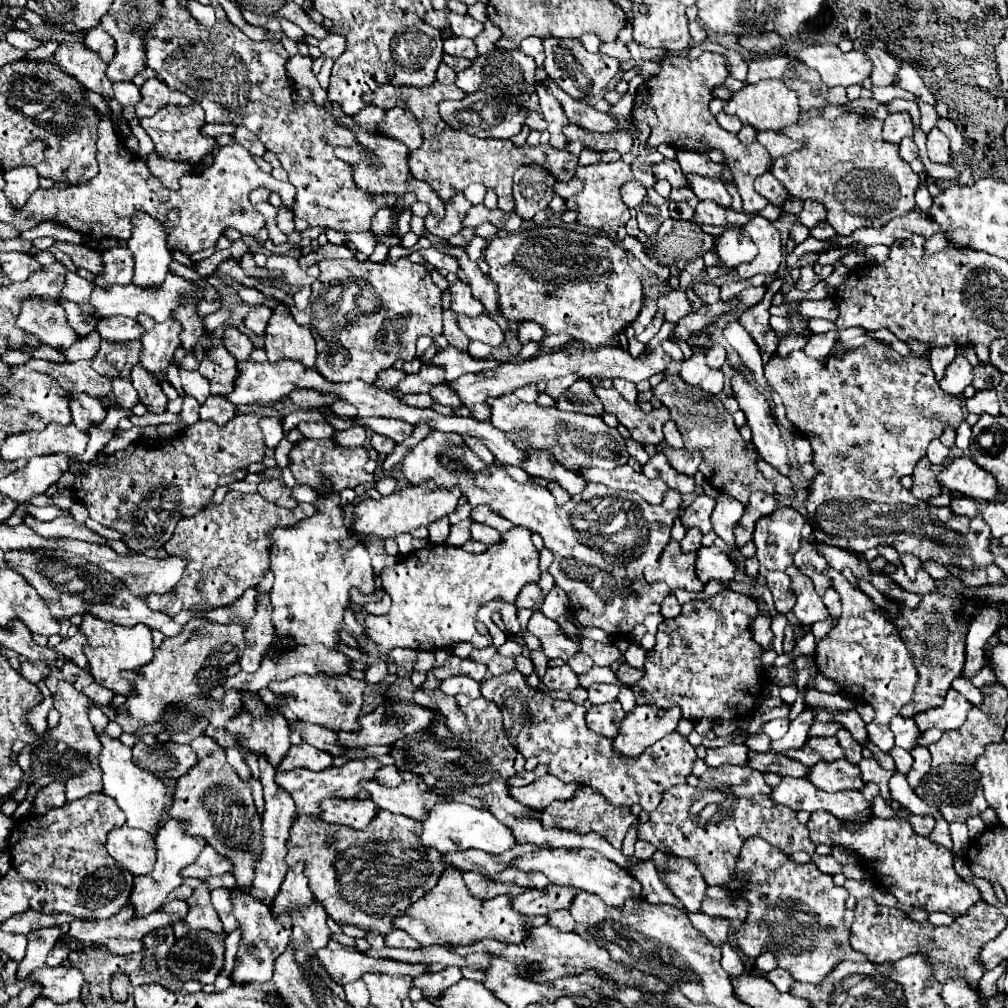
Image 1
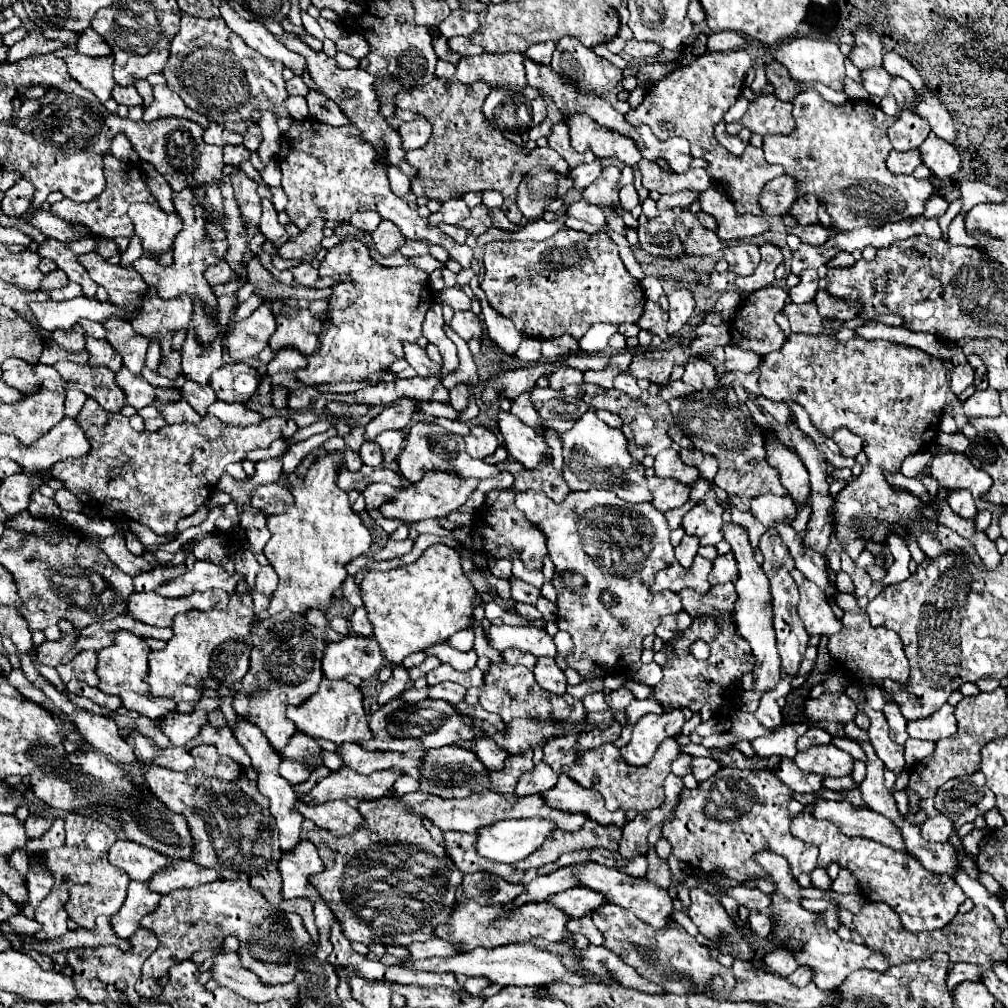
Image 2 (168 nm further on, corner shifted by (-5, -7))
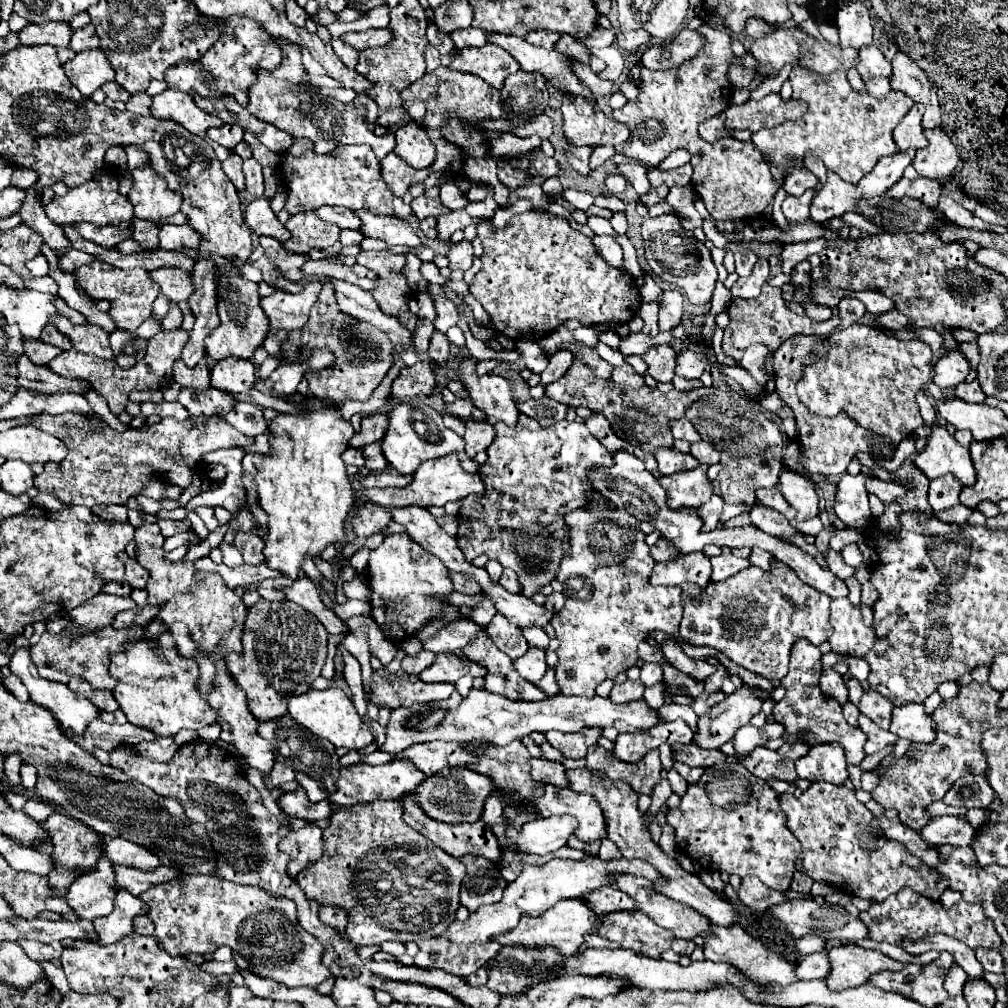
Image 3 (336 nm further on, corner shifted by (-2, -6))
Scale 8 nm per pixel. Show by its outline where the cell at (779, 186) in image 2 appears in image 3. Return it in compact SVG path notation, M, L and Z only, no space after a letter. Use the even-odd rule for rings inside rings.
M798 166L790 174L786 174L784 190L790 196L802 196L806 190L814 190L816 184L818 184L818 178L810 170L806 170L804 166Z

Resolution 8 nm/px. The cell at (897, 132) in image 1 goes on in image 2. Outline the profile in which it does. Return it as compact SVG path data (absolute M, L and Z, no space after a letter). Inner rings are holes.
M901 109L897 121L889 127L891 145L899 151L917 149L929 135L929 123L909 109Z

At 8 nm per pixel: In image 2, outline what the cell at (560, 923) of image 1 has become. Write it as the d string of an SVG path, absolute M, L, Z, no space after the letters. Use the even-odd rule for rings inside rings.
M589 915L587 917L579 917L579 919L571 919L571 925L567 925L567 927L571 929L571 933L585 935L593 945L603 945L603 941L605 941Z

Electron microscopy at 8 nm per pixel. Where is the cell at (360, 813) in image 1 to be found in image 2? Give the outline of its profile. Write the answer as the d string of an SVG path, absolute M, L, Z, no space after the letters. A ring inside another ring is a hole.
M297 801L295 809L305 819L313 821L321 829L331 831L337 837L349 835L363 823L363 817L359 817L359 811L345 801L327 801L323 805L307 805L303 801Z

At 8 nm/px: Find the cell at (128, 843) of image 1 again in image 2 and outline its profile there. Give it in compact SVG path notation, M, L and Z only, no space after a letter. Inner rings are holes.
M115 841L109 851L109 861L123 869L133 881L149 881L153 873L163 869L169 861L161 853L135 845L133 841Z

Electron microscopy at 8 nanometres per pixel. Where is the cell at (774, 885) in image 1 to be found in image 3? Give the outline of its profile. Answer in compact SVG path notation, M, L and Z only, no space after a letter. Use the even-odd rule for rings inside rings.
M856 944L824 948L828 952L828 960L832 964L828 976L824 978L828 988L844 990L864 984L874 972L880 970L902 970L904 964L892 960L880 950L866 950Z

